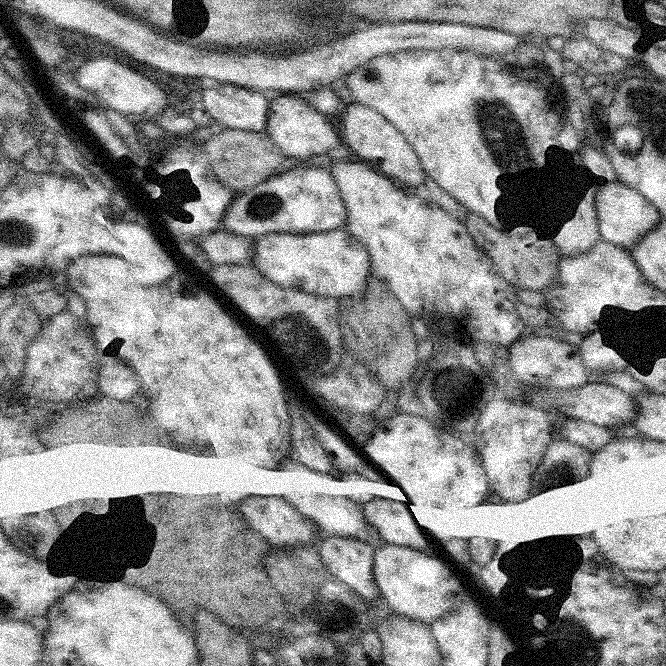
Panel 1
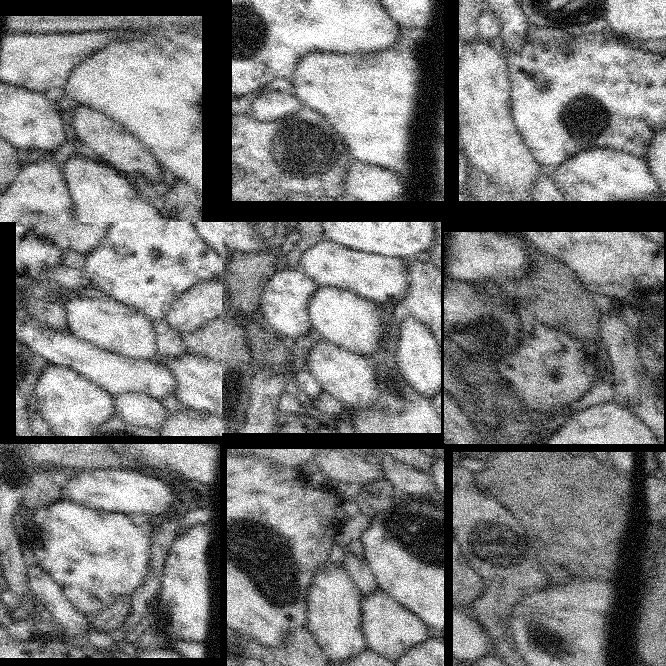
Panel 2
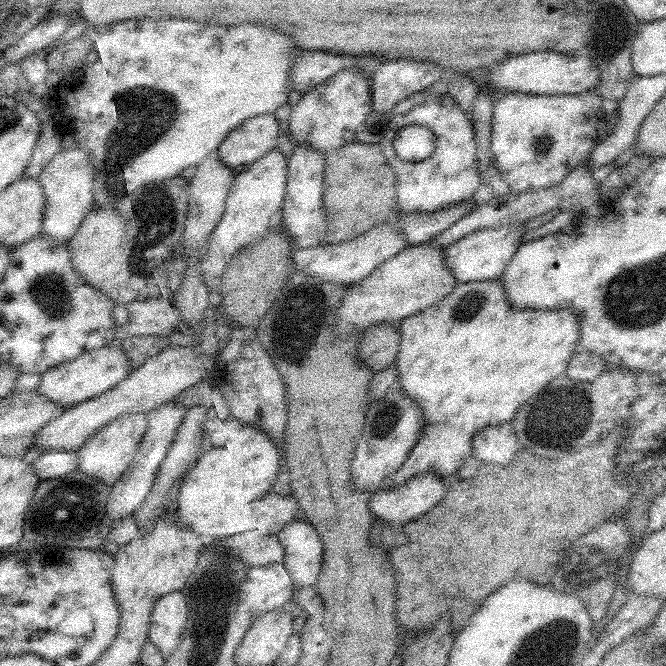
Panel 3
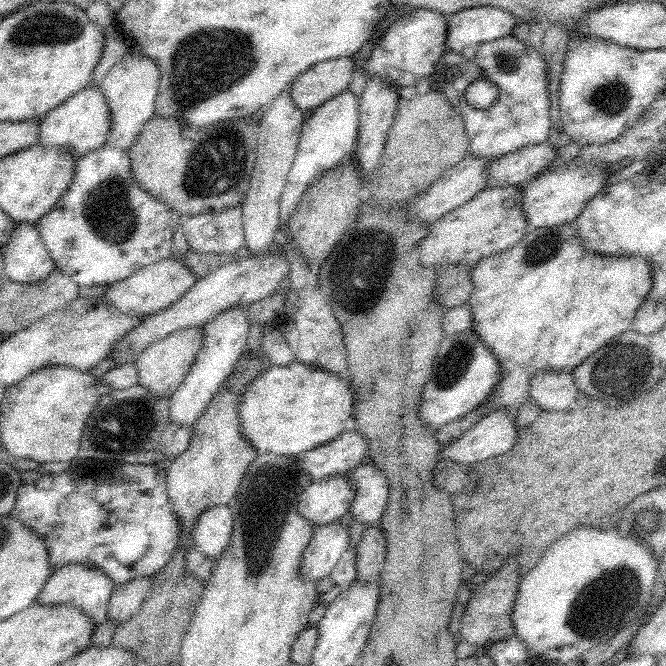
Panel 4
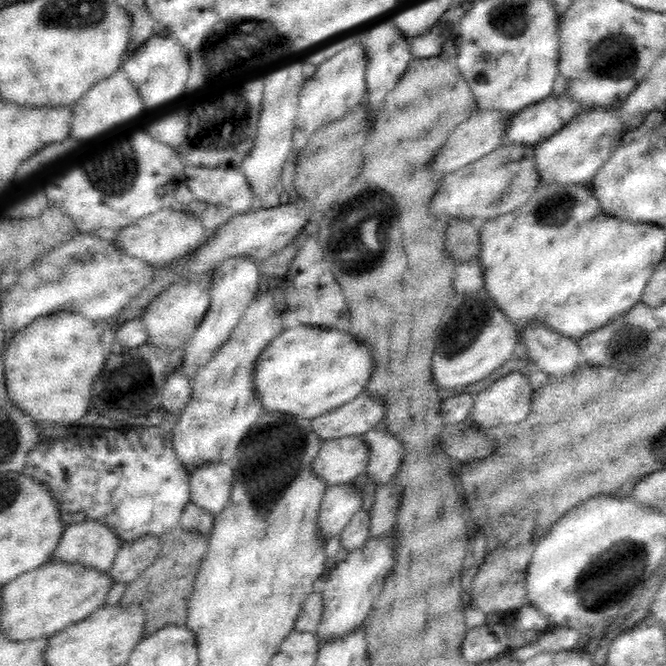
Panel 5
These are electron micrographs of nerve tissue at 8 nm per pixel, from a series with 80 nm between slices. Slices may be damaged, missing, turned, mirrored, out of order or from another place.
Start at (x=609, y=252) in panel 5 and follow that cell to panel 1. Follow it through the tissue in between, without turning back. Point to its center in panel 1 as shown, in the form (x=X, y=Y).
(x=195, y=347)

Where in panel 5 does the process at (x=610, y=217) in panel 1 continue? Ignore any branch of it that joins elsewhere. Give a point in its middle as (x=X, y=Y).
(x=112, y=114)

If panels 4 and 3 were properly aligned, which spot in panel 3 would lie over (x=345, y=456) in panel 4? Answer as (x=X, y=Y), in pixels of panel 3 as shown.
(x=284, y=508)

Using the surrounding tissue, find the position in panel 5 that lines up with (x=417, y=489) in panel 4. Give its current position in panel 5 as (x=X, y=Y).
(x=422, y=462)

